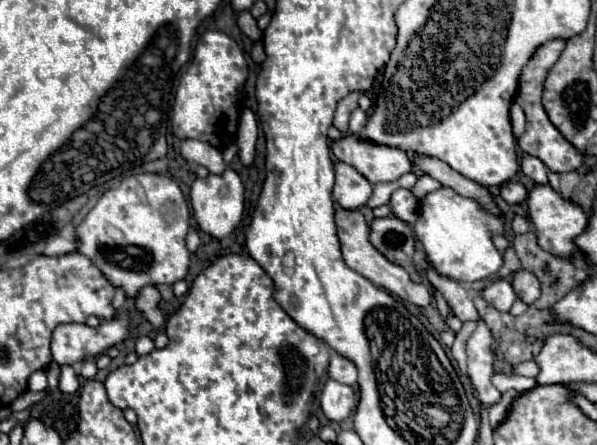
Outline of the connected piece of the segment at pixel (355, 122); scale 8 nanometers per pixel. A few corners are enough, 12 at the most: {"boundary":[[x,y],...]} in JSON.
{"boundary":[[356,108],[350,116],[350,132],[360,134],[366,114]]}

